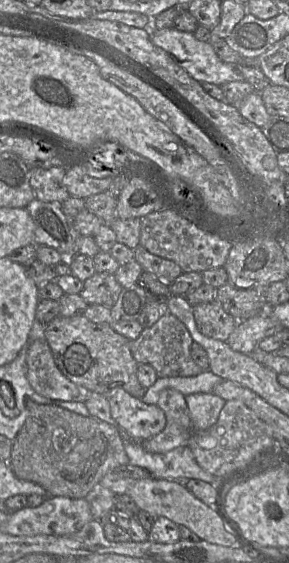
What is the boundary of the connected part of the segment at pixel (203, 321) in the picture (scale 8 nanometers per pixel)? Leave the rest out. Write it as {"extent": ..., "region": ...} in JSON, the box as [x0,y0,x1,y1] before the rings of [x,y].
{"extent":[192,301,238,341],"region":[[[216,301],[199,303],[192,307],[198,330],[209,338],[227,341],[238,324],[238,320]]]}

